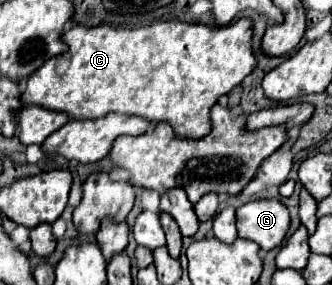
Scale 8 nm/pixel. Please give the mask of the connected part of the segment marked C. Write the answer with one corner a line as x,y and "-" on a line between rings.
239,18
235,24
223,28
209,28
205,24
187,24
179,20
157,22
143,28
128,28
100,24
95,28
73,26
63,32
63,42
69,44
69,50
63,56
69,56
67,70
61,74
55,70
57,58
49,58
27,82
27,90
21,94
21,102
37,104
47,110
63,112
73,120
95,120
107,116
109,112
133,114
147,118
149,122
167,122
173,126
175,136
179,138
203,138
211,132
209,108
217,102
219,96
227,94
237,86
255,66
255,56
251,52
251,20

